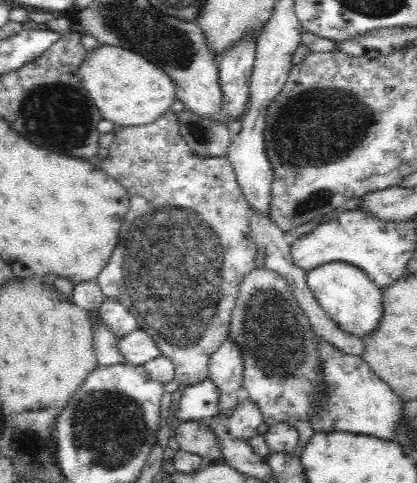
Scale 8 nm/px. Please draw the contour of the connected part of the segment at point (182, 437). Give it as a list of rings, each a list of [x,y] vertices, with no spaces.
[[[205,420],[186,421],[174,429],[180,449],[201,456],[206,465],[219,462],[221,446]]]

